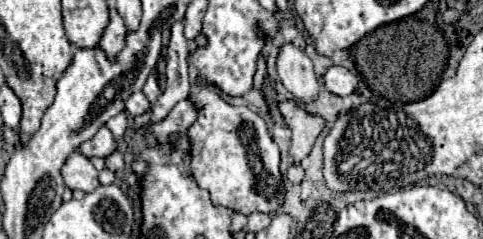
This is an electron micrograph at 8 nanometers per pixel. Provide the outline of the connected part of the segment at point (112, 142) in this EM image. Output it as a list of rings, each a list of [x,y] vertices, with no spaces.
[[[107,126],[99,128],[99,132],[87,140],[87,144],[83,144],[79,148],[79,152],[87,158],[93,158],[93,156],[99,156],[99,158],[107,158],[113,150],[117,150],[117,140],[113,138],[111,130]]]

